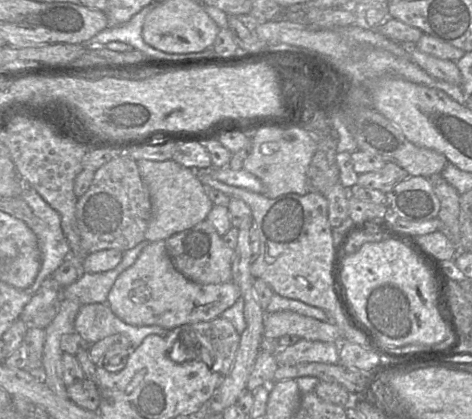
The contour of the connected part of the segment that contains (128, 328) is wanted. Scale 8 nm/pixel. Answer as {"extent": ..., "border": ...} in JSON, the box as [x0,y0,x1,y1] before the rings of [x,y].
{"extent":[74,303,167,349],"border":[[[107,303],[81,305],[74,321],[74,329],[89,344],[113,334],[124,334],[131,341],[133,349],[140,346],[151,334],[164,337],[167,330],[160,326],[134,326],[116,316]]]}

